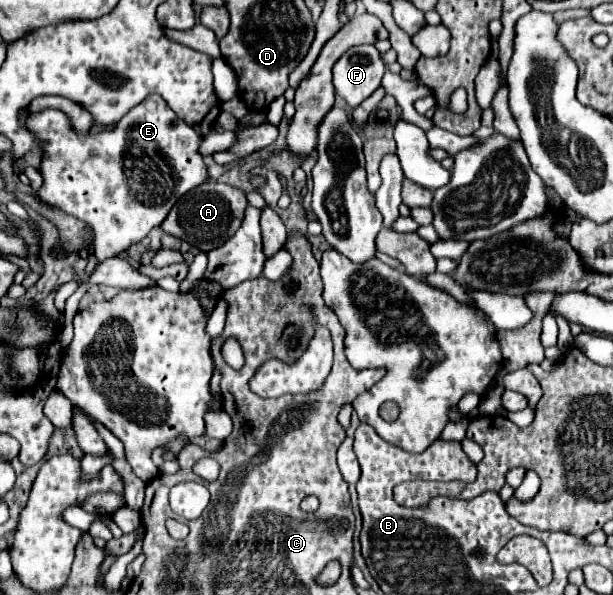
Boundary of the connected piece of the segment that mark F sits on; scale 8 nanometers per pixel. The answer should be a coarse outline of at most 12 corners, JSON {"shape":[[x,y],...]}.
{"shape":[[374,45],[350,47],[332,69],[354,109],[380,87],[386,65]]}

